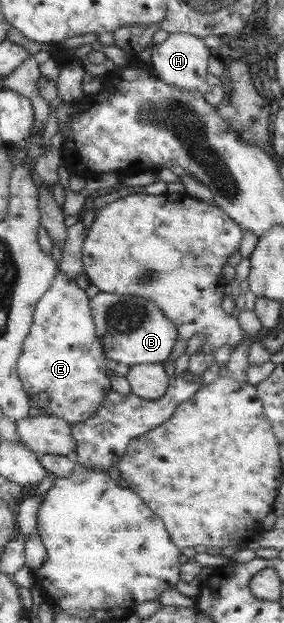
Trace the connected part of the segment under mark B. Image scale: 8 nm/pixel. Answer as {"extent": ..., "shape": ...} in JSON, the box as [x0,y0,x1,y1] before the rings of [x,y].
{"extent":[90,292,179,366],"shape":[[[98,292],[90,299],[94,322],[99,341],[103,343],[103,349],[107,357],[119,363],[134,366],[137,364],[163,363],[172,357],[175,345],[179,340],[177,326],[163,313],[162,309],[150,299],[139,297],[138,295],[119,295],[118,293]]]}

